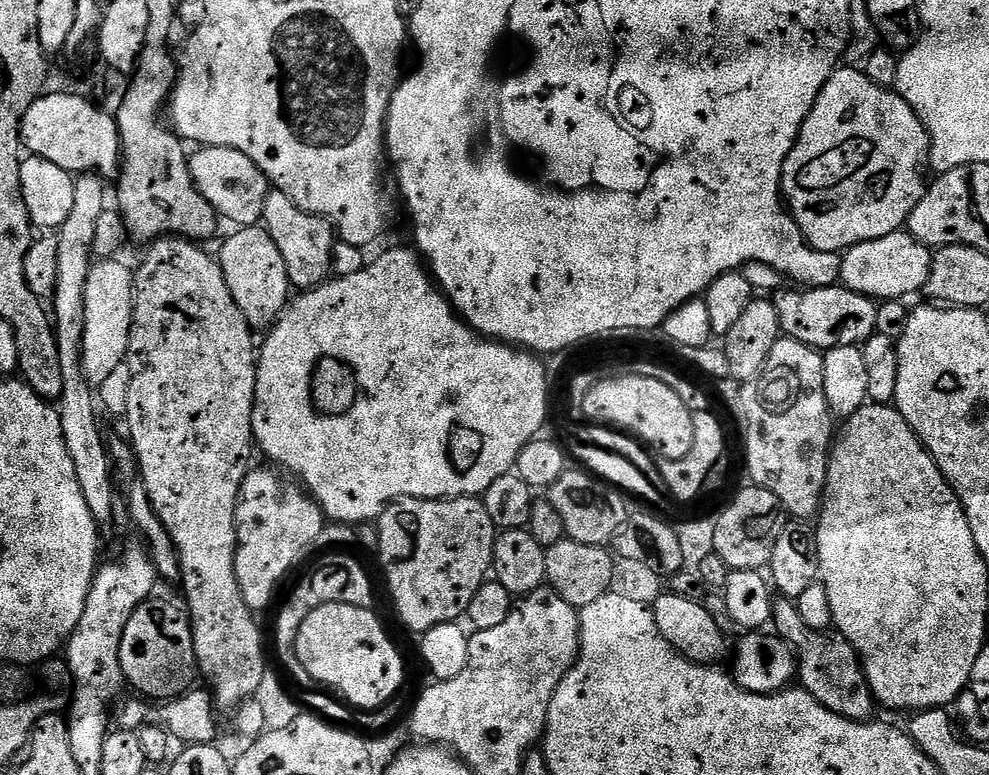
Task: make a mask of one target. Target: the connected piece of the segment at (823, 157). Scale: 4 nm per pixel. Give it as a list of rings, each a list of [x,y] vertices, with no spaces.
[[[837,70],[834,75],[829,78],[826,82],[826,86],[822,90],[822,94],[818,99],[814,102],[814,110],[805,118],[804,120],[804,129],[798,134],[798,138],[796,139],[796,144],[790,150],[790,154],[788,155],[788,160],[784,163],[784,177],[782,178],[782,182],[780,183],[782,189],[782,195],[784,197],[785,205],[789,212],[792,213],[793,218],[798,222],[798,226],[802,230],[802,234],[804,235],[804,239],[808,242],[808,247],[816,249],[817,252],[838,252],[845,253],[849,248],[853,248],[854,246],[858,246],[862,242],[870,242],[871,240],[877,240],[878,238],[886,238],[886,234],[890,234],[891,232],[899,232],[901,231],[902,226],[907,225],[908,217],[914,211],[917,201],[920,201],[924,193],[926,191],[926,180],[924,182],[924,168],[926,172],[926,161],[928,159],[928,154],[930,151],[930,141],[925,133],[924,127],[922,126],[922,122],[916,119],[916,115],[914,114],[914,110],[906,101],[901,98],[898,94],[893,94],[887,88],[878,88],[874,82],[870,82],[868,80],[868,75],[866,75],[863,70]]]

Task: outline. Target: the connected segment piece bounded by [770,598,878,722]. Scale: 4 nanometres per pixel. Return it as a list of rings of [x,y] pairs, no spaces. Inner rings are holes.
[[[780,598],[773,603],[770,624],[776,627],[773,628],[775,635],[785,640],[796,654],[799,687],[818,698],[826,710],[834,710],[834,714],[842,718],[861,722],[873,719],[872,711],[877,711],[878,705],[864,673],[864,662],[849,640],[839,634],[833,635],[833,640],[824,640],[828,639],[825,633],[810,630],[802,614],[798,614],[798,606],[792,598]]]

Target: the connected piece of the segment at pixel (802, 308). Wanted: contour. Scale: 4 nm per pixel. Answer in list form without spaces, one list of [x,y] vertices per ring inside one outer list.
[[[784,286],[771,297],[774,310],[778,310],[781,333],[789,340],[797,340],[817,350],[834,347],[863,345],[865,340],[876,335],[880,312],[876,308],[844,308],[843,287],[804,288]]]

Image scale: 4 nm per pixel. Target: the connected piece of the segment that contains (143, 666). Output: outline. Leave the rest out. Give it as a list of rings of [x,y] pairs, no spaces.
[[[149,598],[134,610],[126,630],[122,634],[120,661],[125,681],[137,688],[139,695],[175,698],[187,691],[192,675],[197,675],[196,655],[192,641],[192,626],[183,611],[180,612],[168,600]]]

